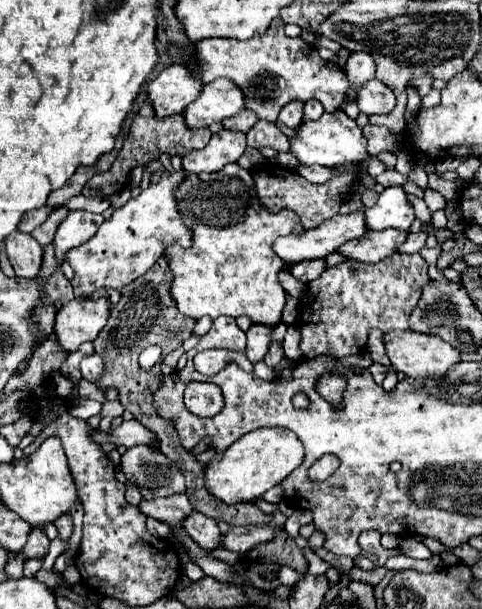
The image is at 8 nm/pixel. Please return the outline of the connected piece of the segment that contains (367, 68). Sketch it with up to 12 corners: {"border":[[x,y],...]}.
{"border":[[367,53],[347,59],[349,91],[345,103],[357,99],[357,89],[375,79],[375,63]]}

